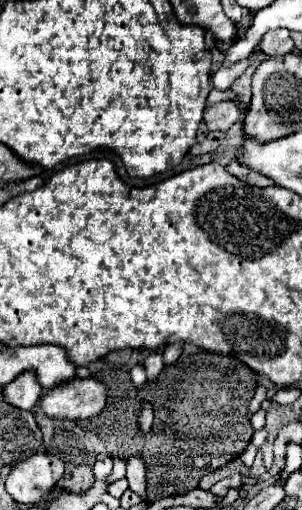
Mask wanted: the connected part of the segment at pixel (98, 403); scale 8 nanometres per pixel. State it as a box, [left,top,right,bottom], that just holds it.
[40,377,106,419]

